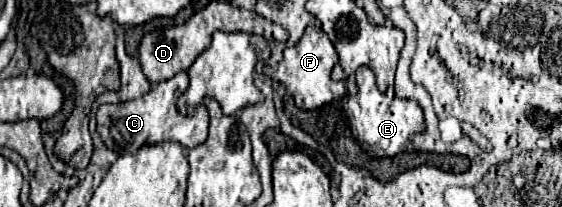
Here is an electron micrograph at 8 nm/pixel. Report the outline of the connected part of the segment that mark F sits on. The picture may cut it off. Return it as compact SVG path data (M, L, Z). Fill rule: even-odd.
M307 26L305 34L293 48L285 48L283 60L277 64L277 70L273 78L283 82L287 90L295 96L295 104L301 110L315 110L323 104L329 104L335 98L341 98L343 94L337 92L337 82L331 80L331 70L337 62L337 50L329 42L329 36L323 32L321 26Z

